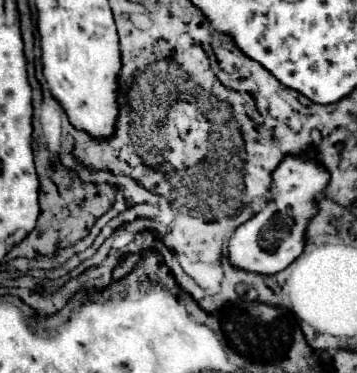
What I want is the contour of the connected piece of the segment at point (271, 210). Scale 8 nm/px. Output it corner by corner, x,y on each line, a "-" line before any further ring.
315,150
311,154
287,154
283,162
271,174
271,198
267,206
251,220
241,224
227,240
229,262
249,272
275,274
285,270
305,250
305,232
315,218
317,198
329,184
329,174
315,162

